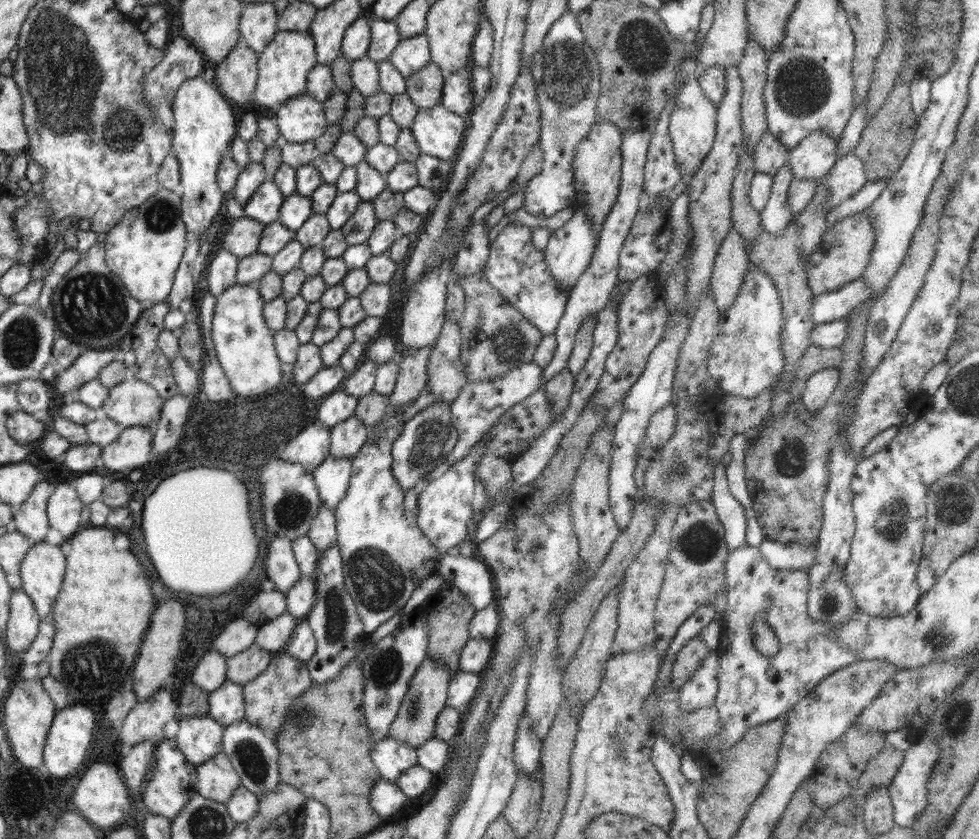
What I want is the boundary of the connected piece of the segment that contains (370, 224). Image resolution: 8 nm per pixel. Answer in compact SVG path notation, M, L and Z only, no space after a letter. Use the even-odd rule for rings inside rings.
M362 201L360 205L356 205L354 213L350 214L350 219L342 225L342 233L344 233L344 241L348 246L367 243L368 238L372 236L372 230L378 224L378 217L371 202Z

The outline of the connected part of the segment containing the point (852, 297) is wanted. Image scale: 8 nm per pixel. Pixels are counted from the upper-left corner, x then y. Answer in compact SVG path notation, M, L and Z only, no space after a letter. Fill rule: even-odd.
M862 277L838 290L814 296L812 320L814 324L824 324L846 317L861 302L870 302L873 290L864 284Z

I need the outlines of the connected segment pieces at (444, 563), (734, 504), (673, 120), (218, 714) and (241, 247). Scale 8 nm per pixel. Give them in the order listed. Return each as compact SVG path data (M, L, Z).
M444 553L441 554L437 572L443 582L454 584L476 611L492 604L496 595L495 583L488 566L480 558Z
M727 457L713 468L714 486L710 499L724 529L726 548L731 551L747 545L745 541L747 514L740 502L730 493L726 462Z
M692 73L686 75L676 96L676 108L672 109L672 114L669 116L668 127L676 164L682 176L692 176L710 152L716 136L716 121L716 104L702 92L698 79Z
M226 680L218 690L209 694L209 713L222 727L231 727L245 720L245 699L243 686Z
M248 217L236 219L226 238L223 249L230 251L237 257L248 256L258 251L260 238L266 225Z

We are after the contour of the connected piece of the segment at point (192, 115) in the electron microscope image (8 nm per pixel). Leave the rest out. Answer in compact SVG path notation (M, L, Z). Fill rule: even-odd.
M203 75L185 80L175 92L171 109L176 122L171 137L171 153L179 162L180 180L183 188L181 196L182 221L188 232L204 238L212 221L218 215L226 193L217 183L217 166L222 154L230 146L236 134L236 118L229 101L207 82Z

